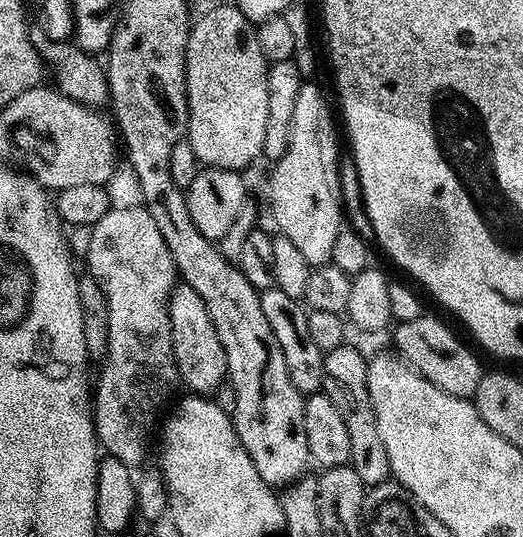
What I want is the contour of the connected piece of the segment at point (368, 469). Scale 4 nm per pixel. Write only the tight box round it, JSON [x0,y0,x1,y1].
[323,344,391,488]

